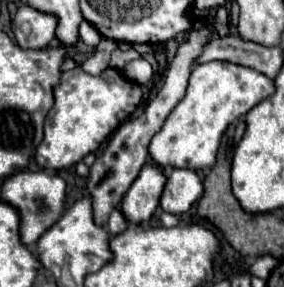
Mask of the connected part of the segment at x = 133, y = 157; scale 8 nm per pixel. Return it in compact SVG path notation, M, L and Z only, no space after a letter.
M210 27L208 29L200 29L200 31L192 31L190 39L186 43L182 43L178 47L178 53L170 65L168 77L162 85L162 89L158 91L158 95L146 105L146 109L142 111L142 115L132 117L128 121L124 121L114 135L108 139L106 149L98 155L98 159L94 161L94 165L90 167L90 175L86 181L86 191L92 199L92 209L94 209L94 223L104 227L108 223L108 217L112 213L112 209L122 201L124 193L128 191L128 187L132 185L132 181L138 177L140 169L146 165L148 161L148 143L150 139L160 131L160 127L164 125L166 117L170 115L170 111L178 105L178 101L184 97L186 87L188 87L188 77L190 71L194 67L196 57L200 55L202 47L208 43L208 35L210 35Z

